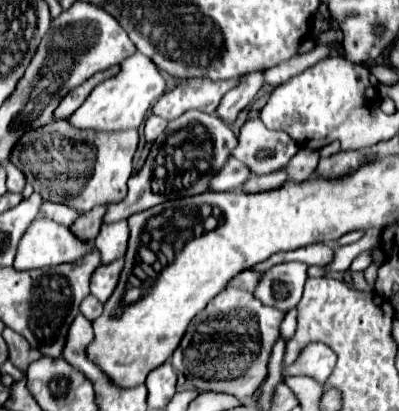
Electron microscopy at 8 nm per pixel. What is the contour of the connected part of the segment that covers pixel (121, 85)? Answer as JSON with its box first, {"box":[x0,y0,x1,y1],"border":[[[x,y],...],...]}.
{"box":[66,51,166,131],"border":[[[138,51],[120,63],[120,73],[96,85],[94,91],[88,95],[88,99],[66,121],[76,129],[94,129],[94,131],[138,129],[148,109],[162,97],[164,87],[166,81],[160,75],[158,67]]]}

